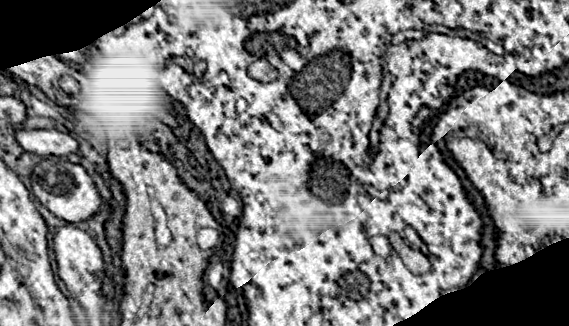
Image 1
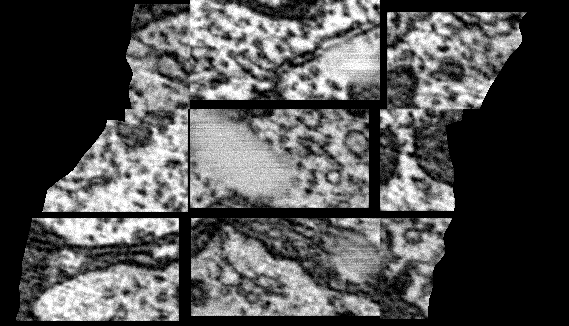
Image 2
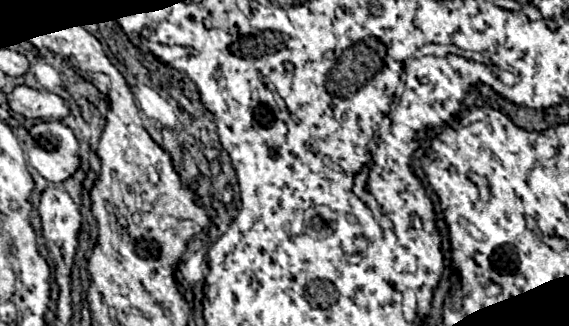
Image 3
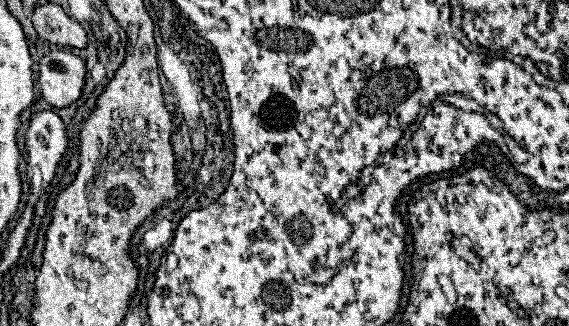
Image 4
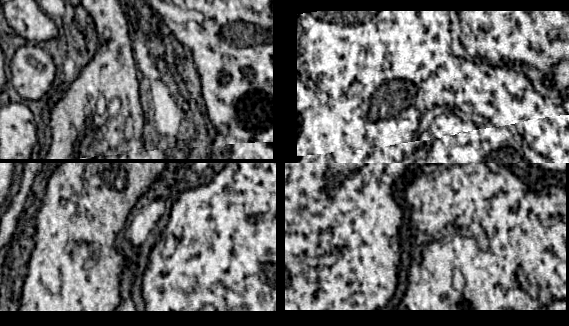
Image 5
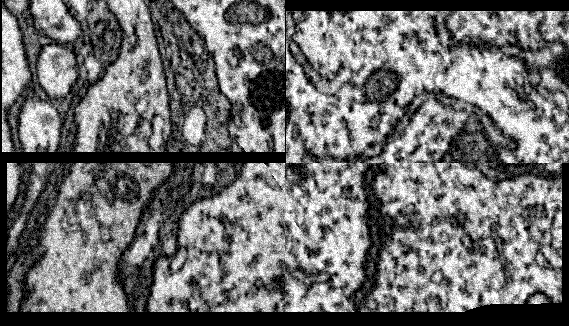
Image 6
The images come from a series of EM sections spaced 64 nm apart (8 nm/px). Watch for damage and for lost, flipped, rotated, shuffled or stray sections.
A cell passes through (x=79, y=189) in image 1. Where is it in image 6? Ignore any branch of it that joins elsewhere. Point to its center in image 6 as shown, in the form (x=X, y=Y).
(x=58, y=69)

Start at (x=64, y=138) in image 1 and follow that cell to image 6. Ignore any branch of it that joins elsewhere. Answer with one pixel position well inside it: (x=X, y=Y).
(x=50, y=13)

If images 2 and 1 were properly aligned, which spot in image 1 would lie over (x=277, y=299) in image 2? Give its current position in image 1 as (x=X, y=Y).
(x=133, y=197)

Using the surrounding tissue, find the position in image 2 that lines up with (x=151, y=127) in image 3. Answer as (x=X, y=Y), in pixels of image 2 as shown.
(x=320, y=283)

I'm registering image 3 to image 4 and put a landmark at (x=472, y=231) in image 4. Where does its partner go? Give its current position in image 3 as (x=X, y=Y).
(x=484, y=170)

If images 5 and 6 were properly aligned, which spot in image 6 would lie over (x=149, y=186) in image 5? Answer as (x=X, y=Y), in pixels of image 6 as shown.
(x=163, y=200)

